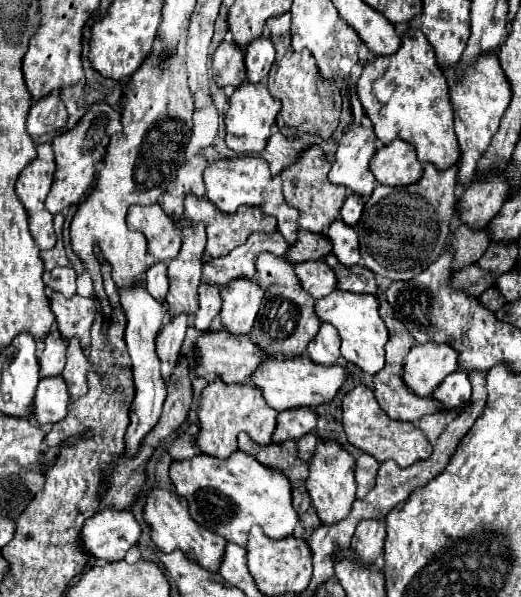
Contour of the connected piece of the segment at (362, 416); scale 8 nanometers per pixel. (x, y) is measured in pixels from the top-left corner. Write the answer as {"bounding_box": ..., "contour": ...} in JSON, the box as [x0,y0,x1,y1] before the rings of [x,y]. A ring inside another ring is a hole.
{"bounding_box":[342,384,432,468],"contour":[[[358,384],[342,398],[342,410],[344,410],[342,422],[344,422],[344,432],[348,436],[348,442],[364,450],[366,454],[374,456],[378,462],[396,460],[396,464],[404,468],[410,466],[414,460],[428,458],[432,454],[432,444],[428,442],[428,438],[424,438],[424,432],[412,422],[388,418],[388,414],[380,410],[380,404],[376,402],[372,390],[366,388],[364,384]]]}

